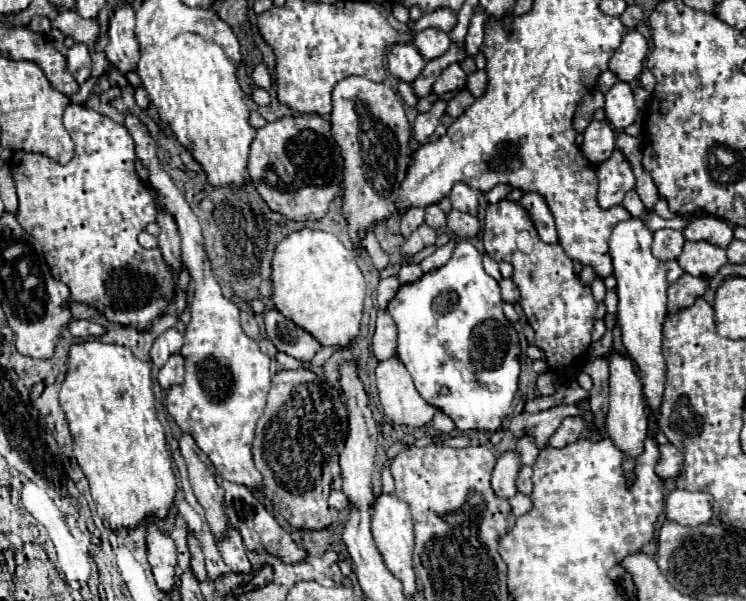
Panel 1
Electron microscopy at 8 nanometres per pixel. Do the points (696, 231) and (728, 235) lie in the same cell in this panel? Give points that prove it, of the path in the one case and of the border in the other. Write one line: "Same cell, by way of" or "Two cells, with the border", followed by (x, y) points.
Same cell, by way of (727, 234)

